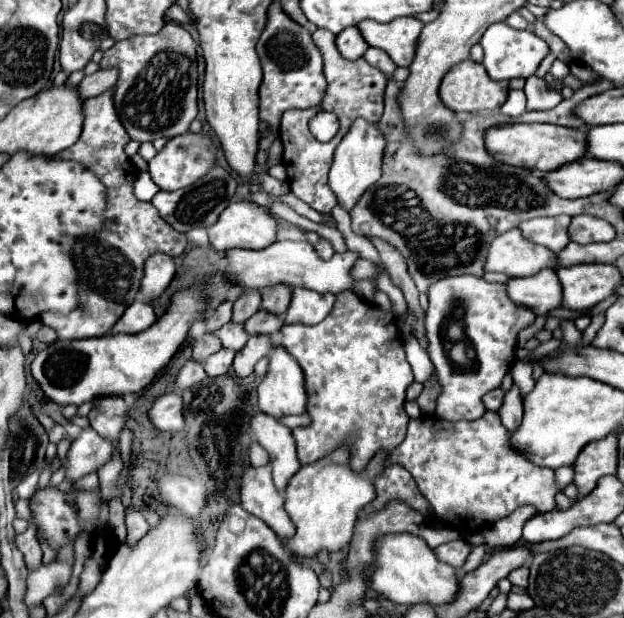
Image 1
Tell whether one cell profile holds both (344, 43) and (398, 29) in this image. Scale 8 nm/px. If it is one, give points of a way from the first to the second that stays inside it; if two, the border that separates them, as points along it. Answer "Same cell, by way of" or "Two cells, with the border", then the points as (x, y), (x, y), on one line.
Two cells, with the border (356, 26), (360, 30), (360, 33), (362, 33), (362, 37), (364, 37), (369, 47)

